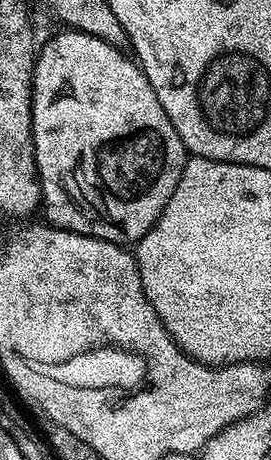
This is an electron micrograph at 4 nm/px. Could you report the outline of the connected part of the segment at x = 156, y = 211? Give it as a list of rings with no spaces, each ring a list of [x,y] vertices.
[[[62,29],[59,35],[52,36],[43,47],[41,44],[34,60],[32,133],[34,134],[34,164],[42,186],[41,206],[44,211],[46,207],[45,218],[63,231],[74,231],[77,235],[96,237],[119,245],[134,245],[146,236],[148,229],[152,229],[164,205],[168,205],[168,197],[172,197],[172,189],[176,189],[176,181],[180,181],[180,173],[184,173],[188,152],[180,141],[172,121],[168,121],[168,113],[164,113],[164,105],[160,105],[160,97],[156,97],[156,89],[152,89],[148,77],[137,62],[128,55],[126,59],[125,54],[127,55],[127,52],[123,48],[113,47],[108,41],[89,35],[87,31],[81,29]]]

